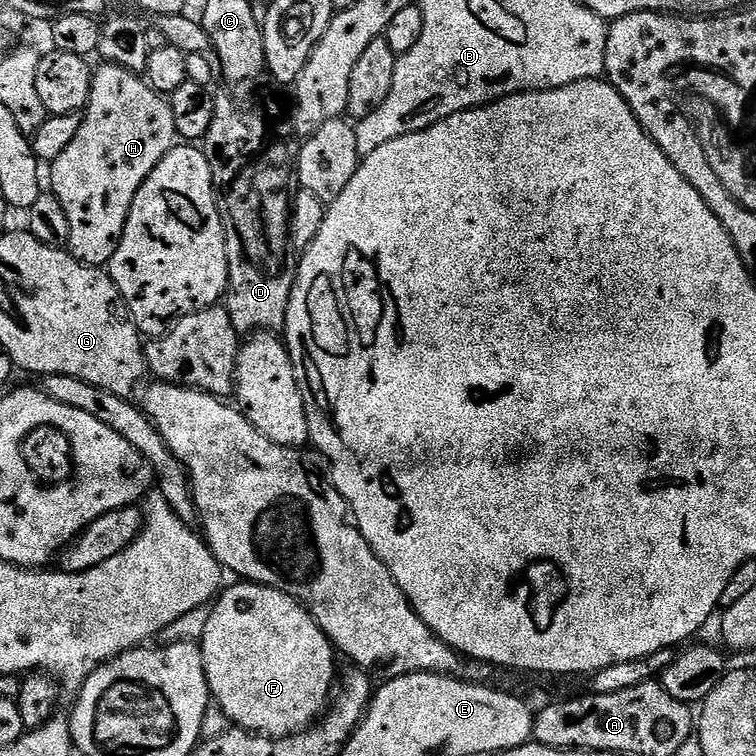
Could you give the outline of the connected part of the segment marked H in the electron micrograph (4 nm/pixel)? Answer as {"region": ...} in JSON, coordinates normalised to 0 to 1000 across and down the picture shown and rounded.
{"region":[[[134,83],[122,97],[122,118],[119,119],[119,130],[116,140],[111,144],[108,152],[111,160],[103,172],[103,179],[98,181],[98,188],[93,188],[93,193],[87,193],[87,198],[82,198],[82,204],[77,204],[77,209],[67,213],[69,222],[69,249],[67,258],[77,262],[77,267],[82,267],[82,278],[87,278],[87,288],[93,294],[93,315],[87,324],[89,332],[94,333],[95,340],[104,344],[107,349],[120,349],[123,352],[140,352],[151,341],[151,331],[156,331],[156,320],[164,308],[167,299],[167,288],[172,283],[172,272],[177,267],[177,257],[183,257],[183,251],[188,246],[188,241],[198,230],[198,225],[204,225],[204,220],[209,220],[209,214],[214,214],[214,209],[234,189],[233,168],[230,167],[230,151],[228,149],[228,139],[213,123],[206,122],[196,112],[194,104],[189,99],[167,93],[155,85]]]}

